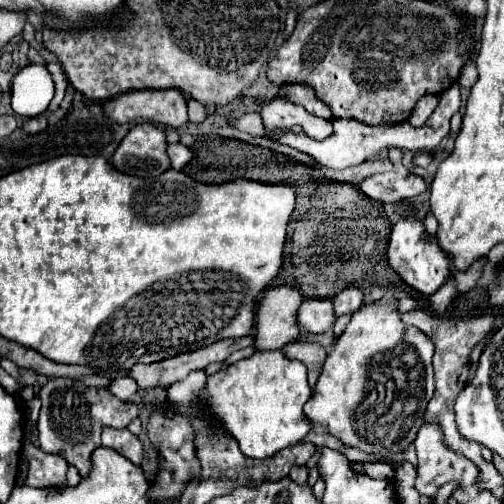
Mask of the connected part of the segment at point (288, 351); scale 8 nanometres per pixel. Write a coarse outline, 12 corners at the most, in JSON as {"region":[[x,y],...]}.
{"region":[[295,341],[283,347],[287,359],[309,369],[315,387],[327,351],[319,343]]}

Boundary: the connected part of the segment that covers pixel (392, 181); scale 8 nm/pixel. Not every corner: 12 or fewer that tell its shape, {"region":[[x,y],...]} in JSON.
{"region":[[405,167],[369,175],[359,189],[379,203],[425,193],[427,183]]}

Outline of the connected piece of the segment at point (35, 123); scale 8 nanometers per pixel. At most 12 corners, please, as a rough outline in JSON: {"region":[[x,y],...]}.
{"region":[[45,115],[27,119],[23,129],[39,133],[47,127]]}

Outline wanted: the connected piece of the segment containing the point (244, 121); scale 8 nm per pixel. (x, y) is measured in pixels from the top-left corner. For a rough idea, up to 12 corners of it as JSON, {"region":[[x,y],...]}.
{"region":[[249,112],[230,124],[252,135],[267,136],[260,115]]}

